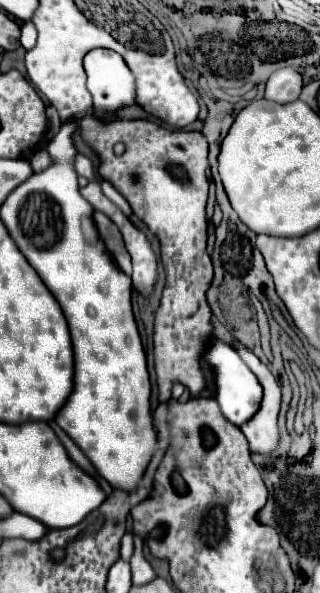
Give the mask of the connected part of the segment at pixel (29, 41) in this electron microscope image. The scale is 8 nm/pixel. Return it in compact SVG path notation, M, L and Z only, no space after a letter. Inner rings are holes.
M32 21L24 23L22 25L22 37L20 37L20 43L24 49L32 49L36 45L36 27Z

